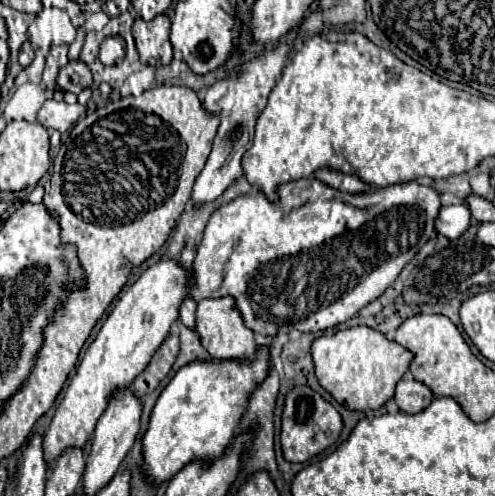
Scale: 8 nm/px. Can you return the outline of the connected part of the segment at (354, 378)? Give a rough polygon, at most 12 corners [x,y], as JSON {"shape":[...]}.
{"shape":[[363,325],[321,335],[321,387],[357,411],[383,407],[413,359]]}

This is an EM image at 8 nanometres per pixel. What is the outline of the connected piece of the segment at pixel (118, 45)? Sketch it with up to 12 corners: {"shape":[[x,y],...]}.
{"shape":[[123,39],[101,43],[103,65],[119,63],[125,51]]}

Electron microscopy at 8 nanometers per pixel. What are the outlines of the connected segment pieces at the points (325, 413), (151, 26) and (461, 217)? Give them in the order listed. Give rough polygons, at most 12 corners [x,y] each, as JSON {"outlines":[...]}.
{"outlines":[[[311,387],[287,393],[281,449],[305,463],[339,439],[343,419]],[[135,19],[133,37],[143,65],[169,65],[171,21]],[[465,203],[441,207],[435,227],[457,239],[471,219]]]}

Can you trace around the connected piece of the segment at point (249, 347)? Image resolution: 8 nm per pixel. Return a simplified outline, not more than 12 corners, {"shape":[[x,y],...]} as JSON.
{"shape":[[233,297],[197,303],[197,333],[213,359],[255,353]]}

